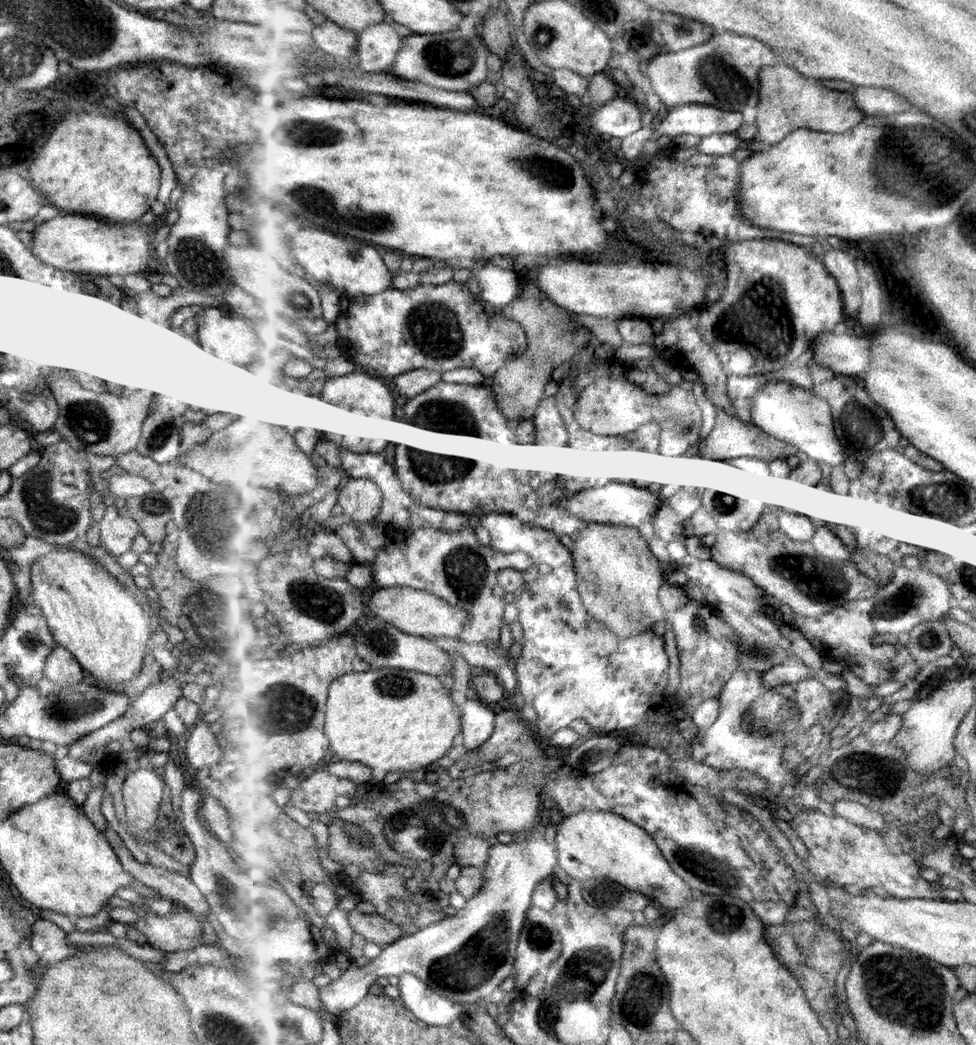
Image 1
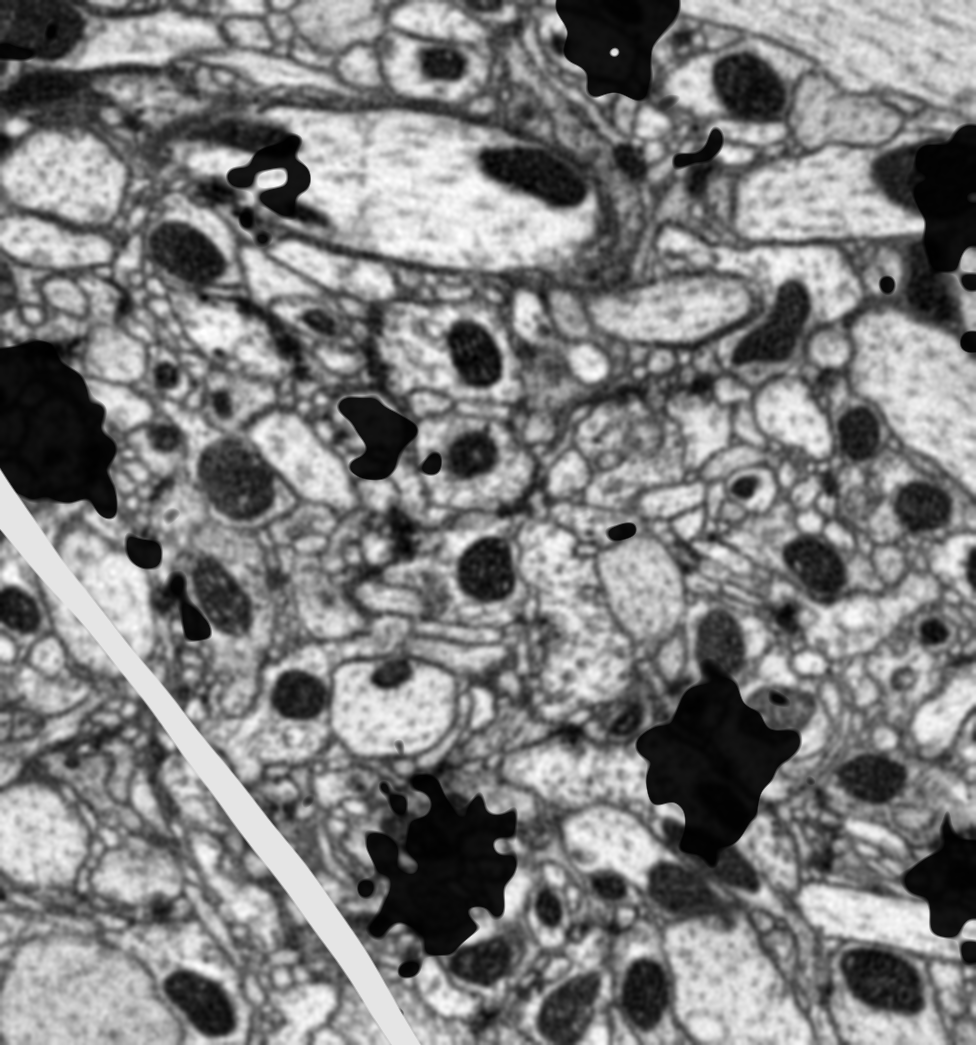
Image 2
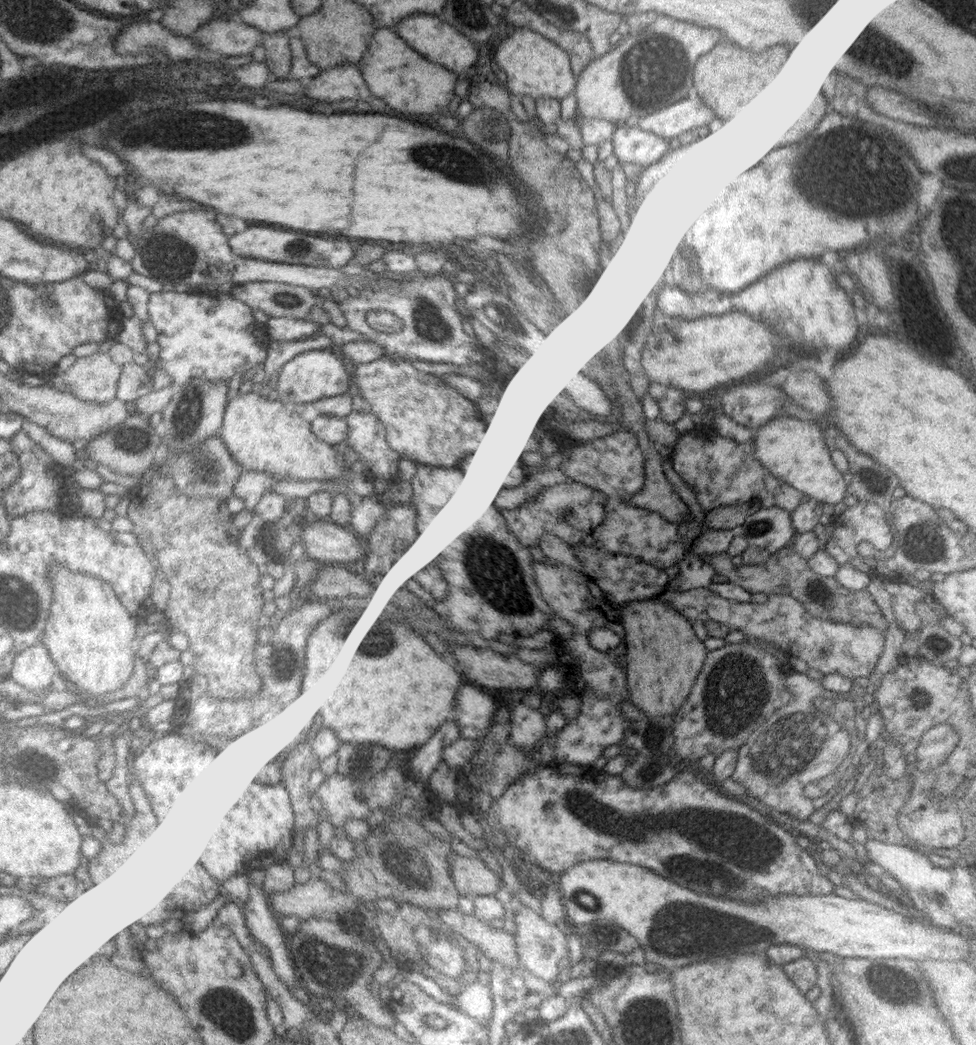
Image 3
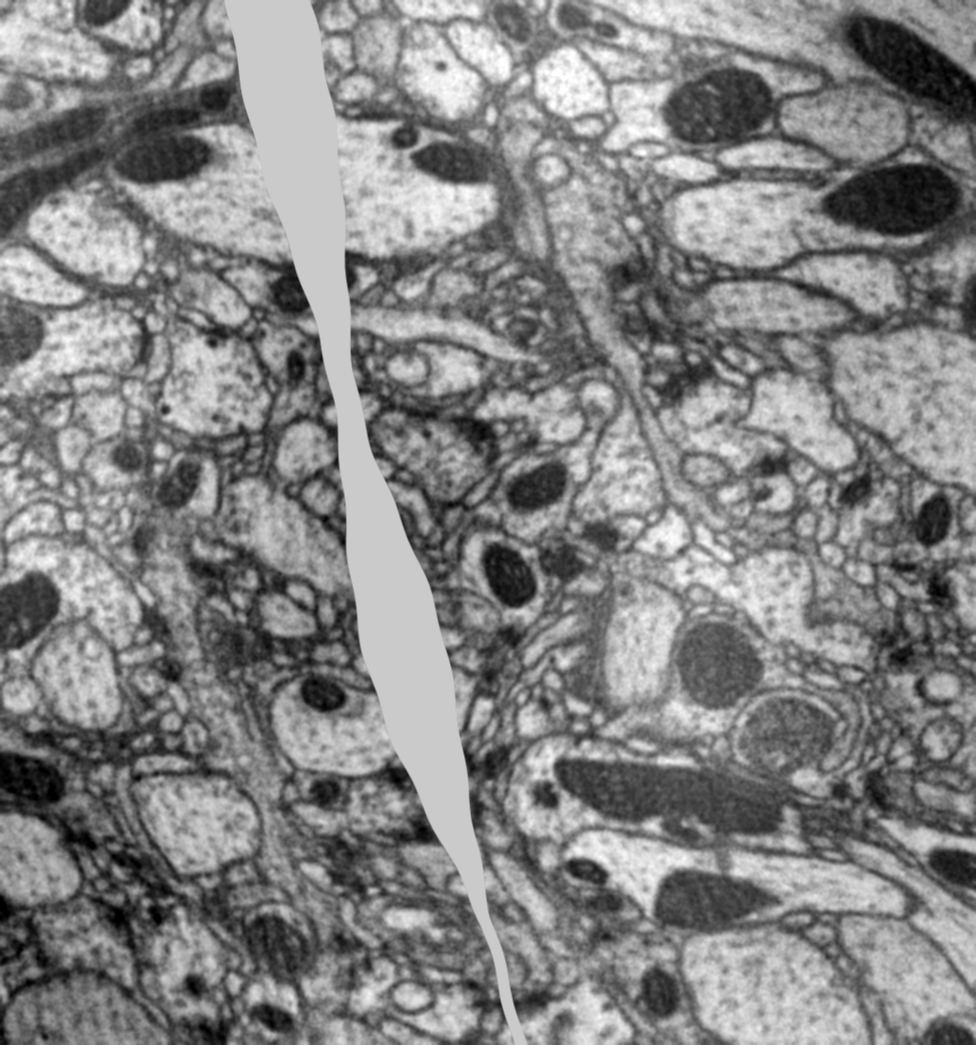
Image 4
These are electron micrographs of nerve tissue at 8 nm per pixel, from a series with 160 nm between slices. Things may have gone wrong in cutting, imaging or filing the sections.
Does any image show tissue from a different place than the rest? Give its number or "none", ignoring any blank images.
none

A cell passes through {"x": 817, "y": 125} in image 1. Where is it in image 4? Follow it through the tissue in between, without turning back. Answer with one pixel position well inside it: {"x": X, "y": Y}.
{"x": 859, "y": 123}

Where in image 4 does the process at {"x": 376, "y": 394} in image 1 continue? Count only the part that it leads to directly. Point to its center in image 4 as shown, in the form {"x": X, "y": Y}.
{"x": 303, "y": 450}

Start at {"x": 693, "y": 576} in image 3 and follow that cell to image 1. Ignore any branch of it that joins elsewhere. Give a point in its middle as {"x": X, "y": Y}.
{"x": 669, "y": 520}

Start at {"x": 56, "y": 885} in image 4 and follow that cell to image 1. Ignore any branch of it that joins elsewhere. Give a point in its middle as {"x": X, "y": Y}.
{"x": 49, "y": 852}

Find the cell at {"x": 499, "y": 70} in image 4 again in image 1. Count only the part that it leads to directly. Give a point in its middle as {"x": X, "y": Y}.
{"x": 421, "y": 9}

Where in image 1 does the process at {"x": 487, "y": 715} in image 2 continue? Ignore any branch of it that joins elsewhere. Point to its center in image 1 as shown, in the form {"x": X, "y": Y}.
{"x": 477, "y": 718}

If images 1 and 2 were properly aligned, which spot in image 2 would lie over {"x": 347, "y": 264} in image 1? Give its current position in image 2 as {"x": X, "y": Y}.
{"x": 359, "y": 275}

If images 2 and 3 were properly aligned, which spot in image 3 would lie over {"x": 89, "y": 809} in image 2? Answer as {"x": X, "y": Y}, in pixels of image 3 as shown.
{"x": 85, "y": 798}

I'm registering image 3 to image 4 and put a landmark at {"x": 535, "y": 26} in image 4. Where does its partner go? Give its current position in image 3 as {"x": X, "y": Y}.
{"x": 505, "y": 19}

